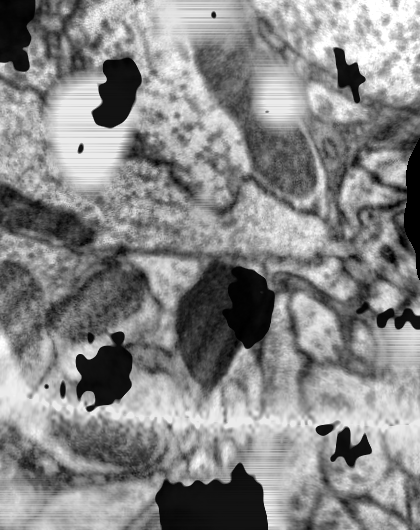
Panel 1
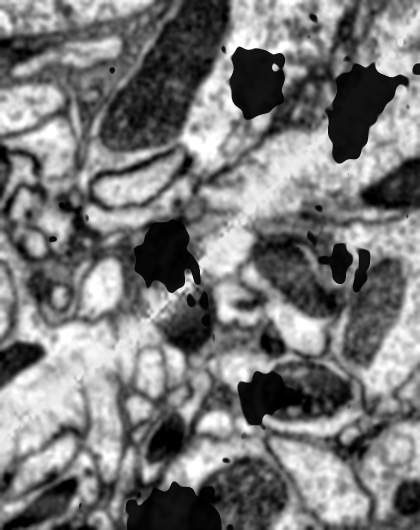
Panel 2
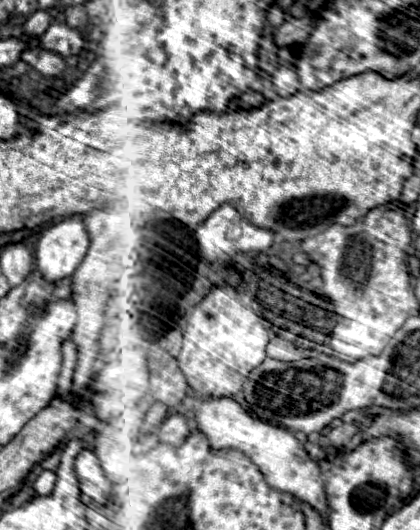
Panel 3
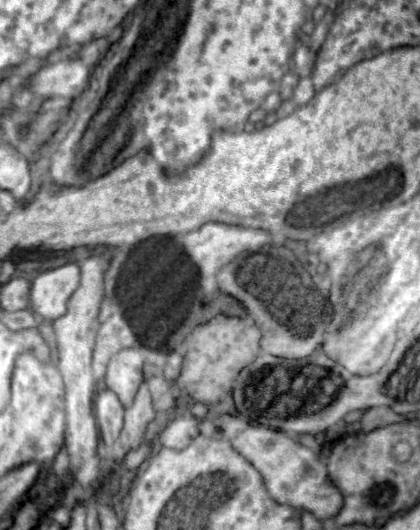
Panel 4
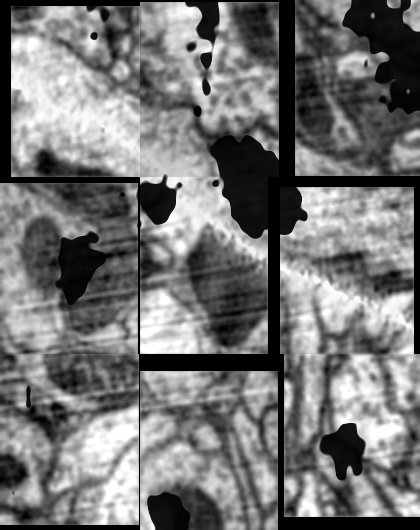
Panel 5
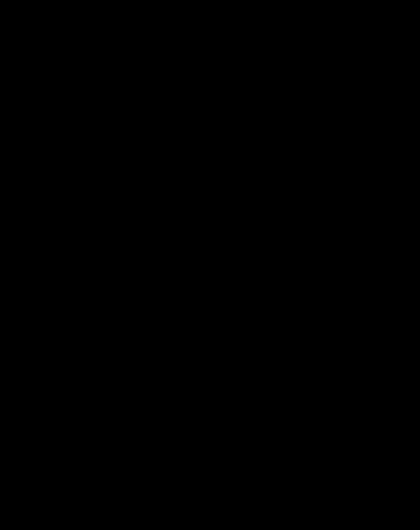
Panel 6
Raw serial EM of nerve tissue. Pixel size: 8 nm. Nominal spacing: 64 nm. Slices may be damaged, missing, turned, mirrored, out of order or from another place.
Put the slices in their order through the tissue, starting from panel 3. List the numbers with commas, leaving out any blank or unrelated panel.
3, 5, 4, 1, 2

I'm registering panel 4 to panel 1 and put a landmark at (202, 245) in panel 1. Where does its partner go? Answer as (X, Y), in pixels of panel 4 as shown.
(181, 222)

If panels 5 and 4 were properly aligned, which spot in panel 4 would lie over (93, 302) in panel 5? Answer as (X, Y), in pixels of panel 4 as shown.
(306, 317)

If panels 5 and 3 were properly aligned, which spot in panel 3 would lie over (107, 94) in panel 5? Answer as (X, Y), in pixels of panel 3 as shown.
(299, 109)

